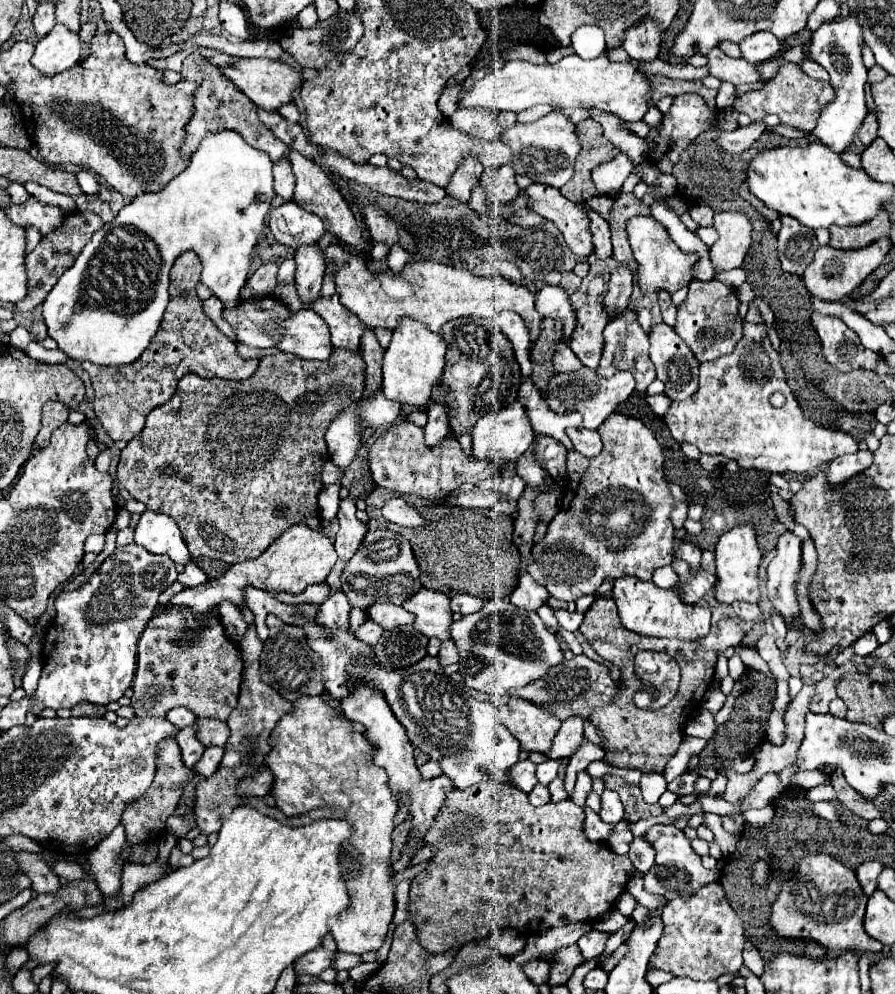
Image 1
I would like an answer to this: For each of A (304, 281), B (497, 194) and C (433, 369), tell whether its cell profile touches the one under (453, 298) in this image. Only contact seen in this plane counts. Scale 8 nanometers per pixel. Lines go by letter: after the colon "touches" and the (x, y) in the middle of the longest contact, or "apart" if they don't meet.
A: touches (323, 256)
B: apart
C: touches (418, 320)

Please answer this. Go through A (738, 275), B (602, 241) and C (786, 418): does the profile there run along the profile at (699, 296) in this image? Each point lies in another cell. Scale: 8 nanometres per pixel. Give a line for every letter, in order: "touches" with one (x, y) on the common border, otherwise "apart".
A: touches (724, 283)
B: apart
C: touches (733, 348)

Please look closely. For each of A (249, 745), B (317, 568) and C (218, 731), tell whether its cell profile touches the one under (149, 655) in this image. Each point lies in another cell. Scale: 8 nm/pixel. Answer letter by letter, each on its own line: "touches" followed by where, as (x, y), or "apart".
A: touches (240, 683)
B: touches (183, 609)
C: touches (211, 717)

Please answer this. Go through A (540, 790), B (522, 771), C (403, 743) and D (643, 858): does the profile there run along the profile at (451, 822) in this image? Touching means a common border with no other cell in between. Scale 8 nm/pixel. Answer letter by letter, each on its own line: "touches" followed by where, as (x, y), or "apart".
A: touches (535, 805)
B: touches (518, 788)
C: touches (437, 816)
D: touches (633, 864)

